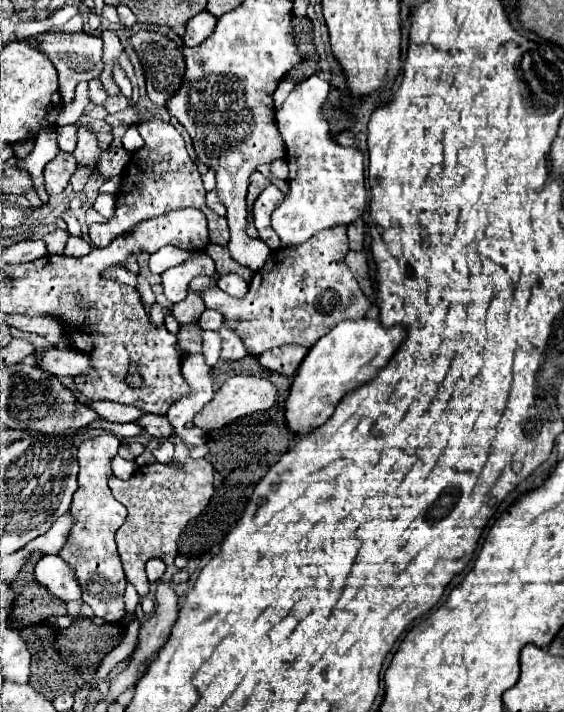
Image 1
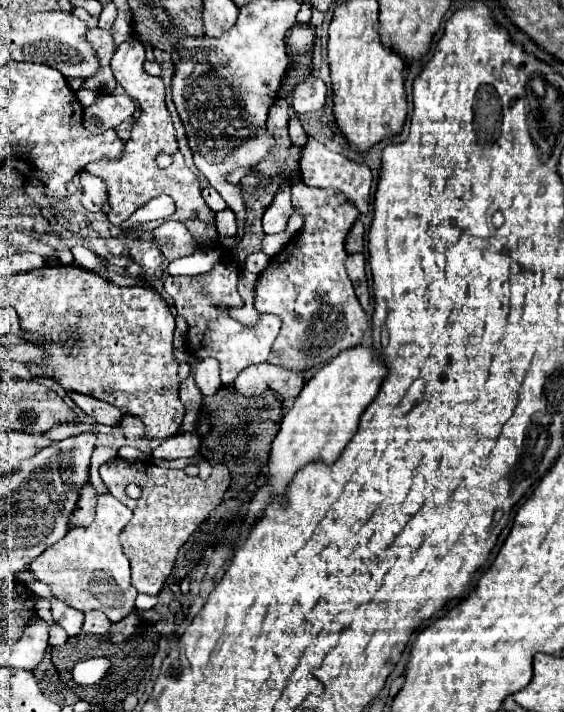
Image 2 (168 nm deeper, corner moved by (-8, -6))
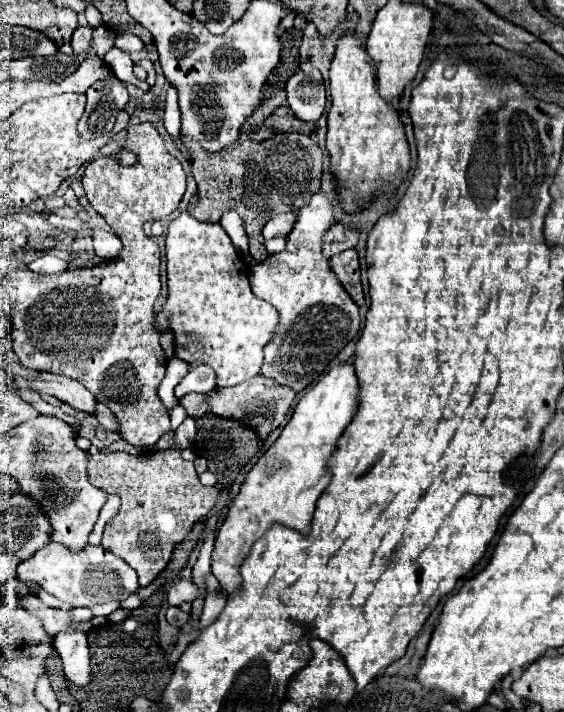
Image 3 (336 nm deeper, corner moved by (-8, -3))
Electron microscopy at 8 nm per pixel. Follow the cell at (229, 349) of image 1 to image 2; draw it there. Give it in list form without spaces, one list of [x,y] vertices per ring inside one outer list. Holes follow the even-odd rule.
[[[224,256],[208,274],[202,276],[168,276],[164,280],[164,290],[174,300],[178,314],[188,322],[188,348],[196,358],[216,358],[220,362],[220,378],[224,386],[234,384],[236,376],[248,368],[250,364],[266,362],[270,356],[270,348],[280,330],[280,318],[272,314],[262,314],[256,328],[246,328],[240,322],[228,316],[230,306],[244,306],[242,298],[236,292],[240,268],[232,260],[232,256]]]

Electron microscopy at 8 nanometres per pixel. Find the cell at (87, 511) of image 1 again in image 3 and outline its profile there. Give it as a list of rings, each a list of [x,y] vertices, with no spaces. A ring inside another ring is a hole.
[[[46,543],[30,559],[18,565],[18,577],[22,581],[36,581],[54,597],[68,601],[74,607],[88,607],[94,615],[100,617],[114,613],[120,603],[140,587],[136,571],[132,571],[124,559],[108,553],[102,545],[86,545],[80,553],[68,553],[64,545]]]

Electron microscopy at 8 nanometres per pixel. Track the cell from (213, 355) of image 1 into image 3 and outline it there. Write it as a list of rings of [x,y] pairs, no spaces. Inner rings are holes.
[[[196,367],[192,369],[174,389],[174,395],[180,399],[186,393],[210,393],[212,389],[216,389],[216,377],[212,373],[212,369],[208,367]]]

